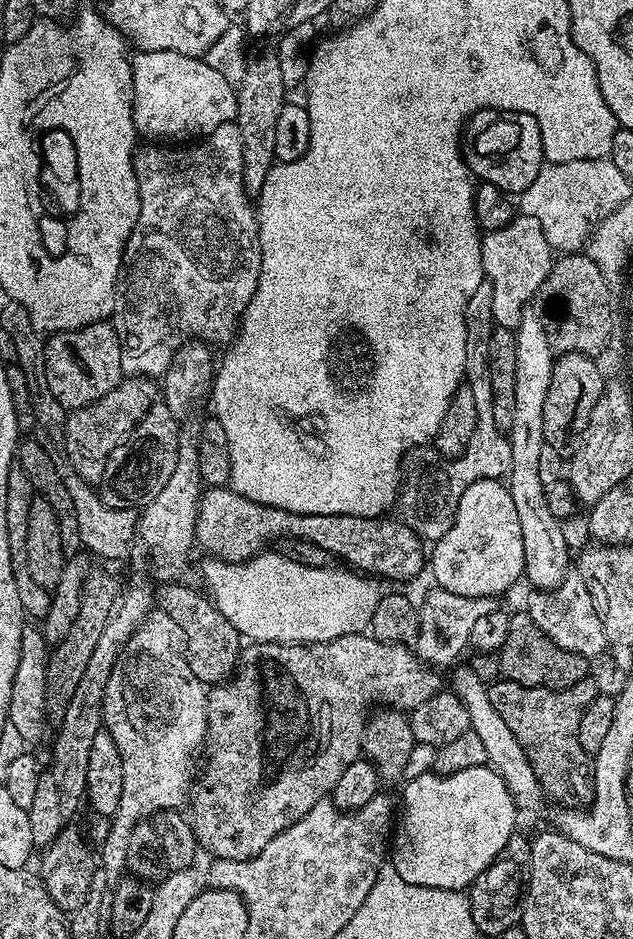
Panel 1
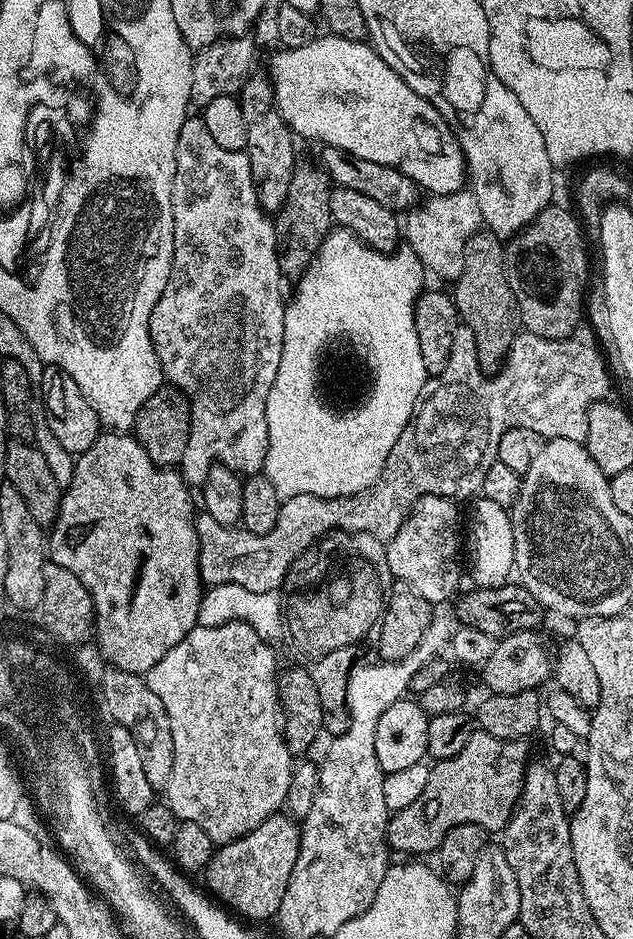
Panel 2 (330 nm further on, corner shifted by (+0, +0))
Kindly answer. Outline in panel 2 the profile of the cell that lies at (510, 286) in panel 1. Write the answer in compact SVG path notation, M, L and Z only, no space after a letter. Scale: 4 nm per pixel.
M461 190L441 196L429 195L427 199L425 204L424 201L417 203L410 214L403 217L402 236L431 275L433 272L448 282L454 282L462 274L466 242L482 228L478 198L470 190Z

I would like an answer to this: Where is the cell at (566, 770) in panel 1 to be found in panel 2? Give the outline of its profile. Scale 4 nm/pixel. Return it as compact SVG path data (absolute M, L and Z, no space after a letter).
M479 730L473 731L470 742L466 742L466 746L458 754L454 754L454 758L446 758L445 760L437 760L430 767L430 782L426 782L426 790L422 790L422 794L418 794L416 799L410 806L406 806L406 810L391 813L388 821L388 847L393 853L405 852L408 858L424 858L427 852L435 853L440 847L442 838L454 826L462 826L463 824L477 824L482 826L485 832L489 834L499 833L510 822L513 812L516 811L520 803L520 791L524 789L524 774L526 765L529 763L527 743L524 740L499 740L494 738L494 734L486 734Z

